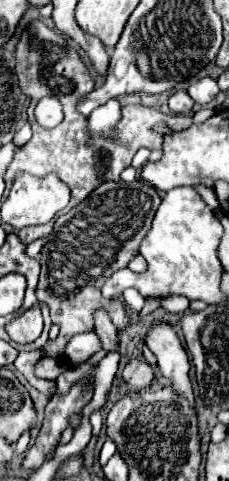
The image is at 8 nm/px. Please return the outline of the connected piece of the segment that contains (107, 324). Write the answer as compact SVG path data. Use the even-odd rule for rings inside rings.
M103 312L95 314L95 334L99 336L101 344L103 344L103 350L107 352L115 352L119 350L119 334L117 334L117 328L113 328L111 320L107 316L103 316Z

